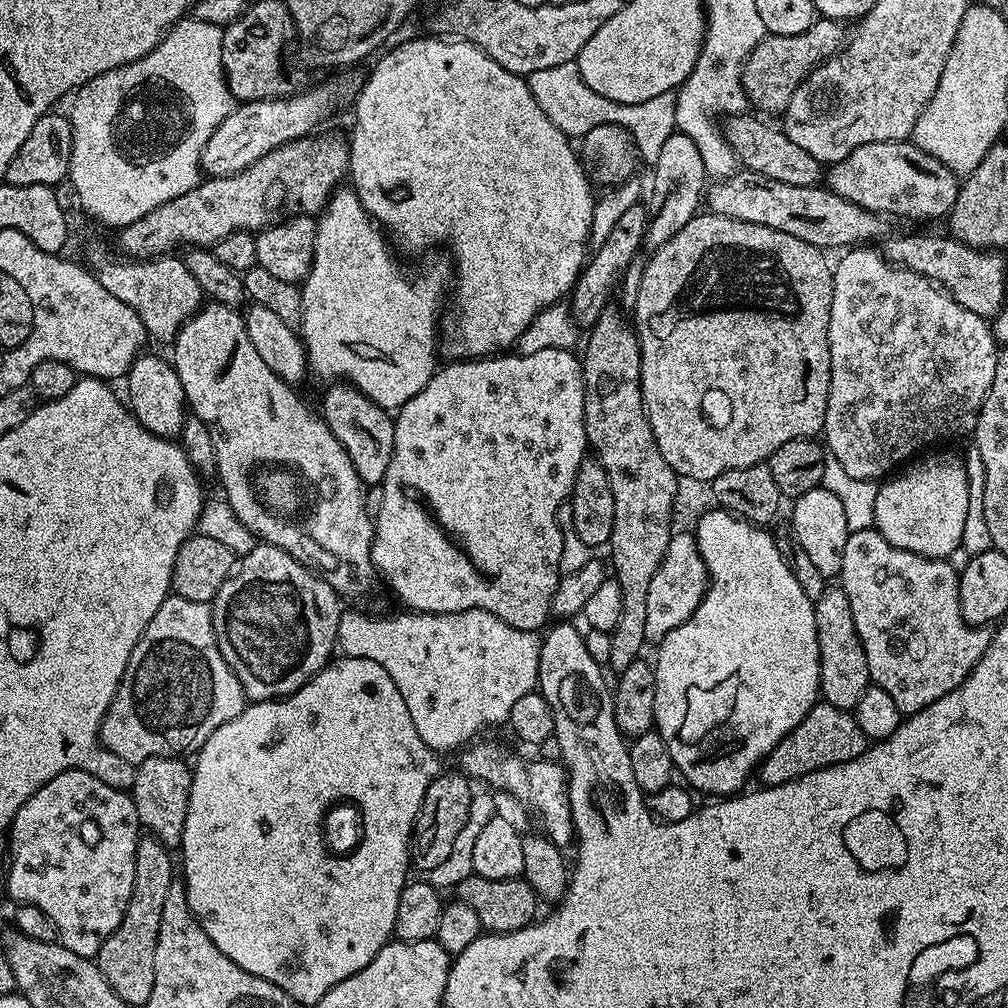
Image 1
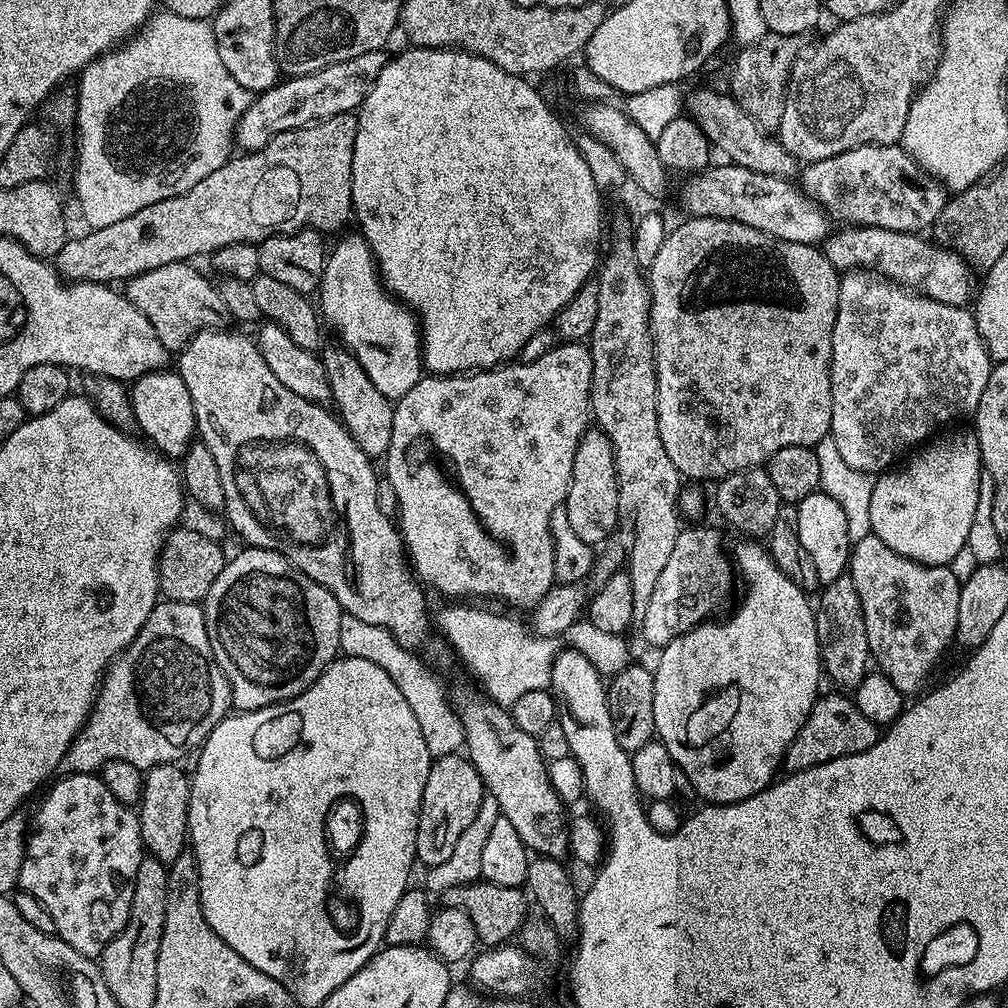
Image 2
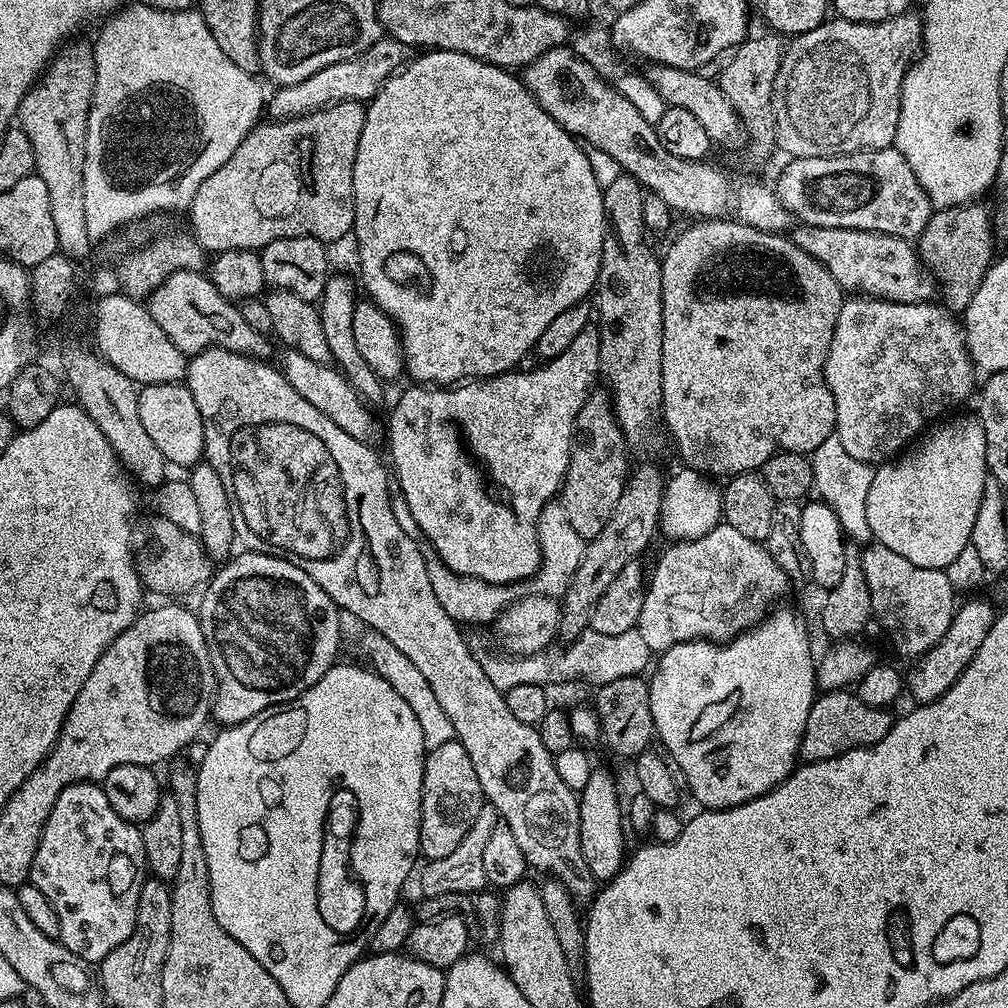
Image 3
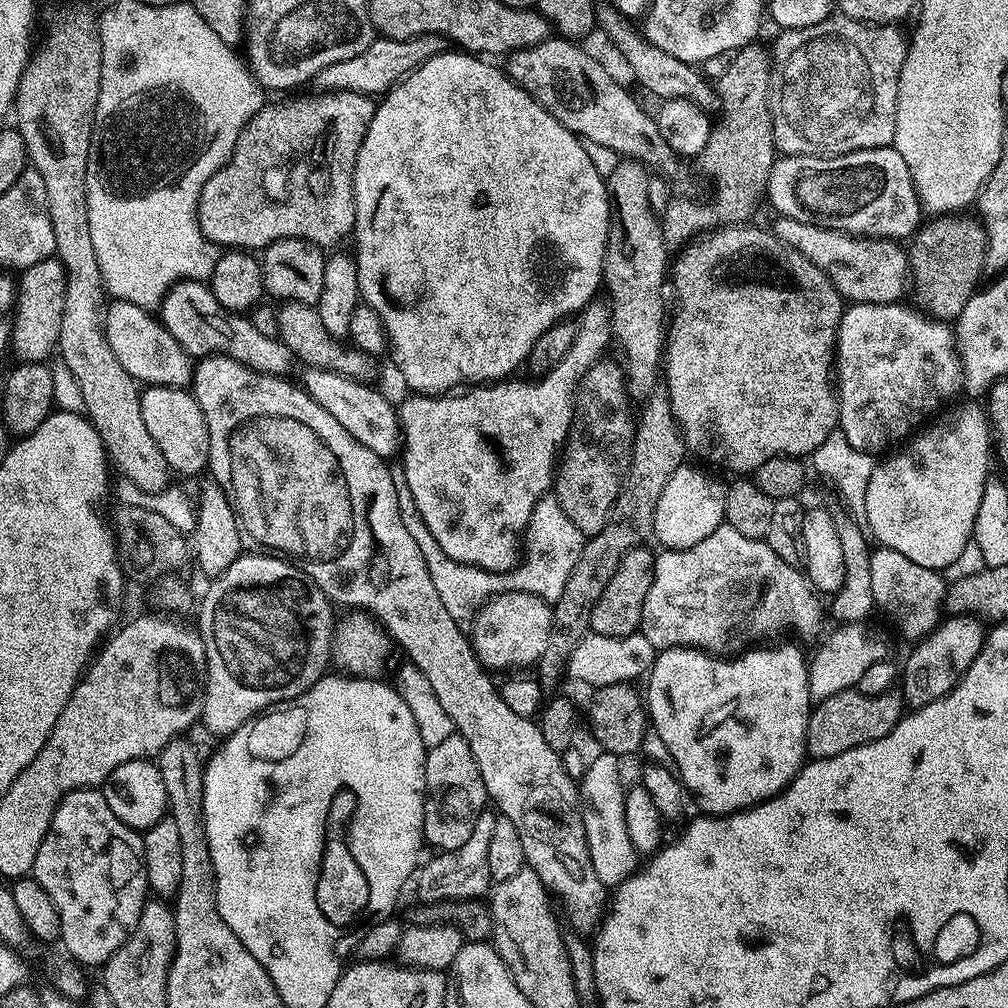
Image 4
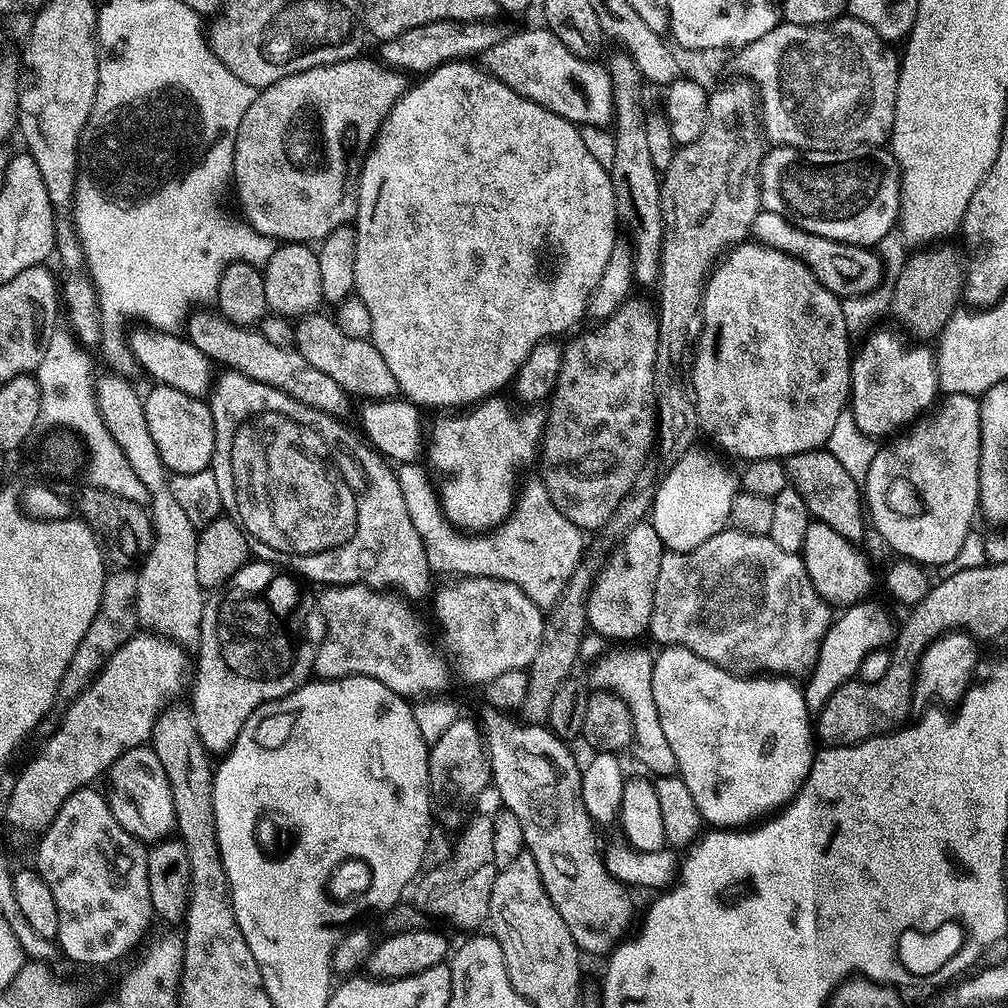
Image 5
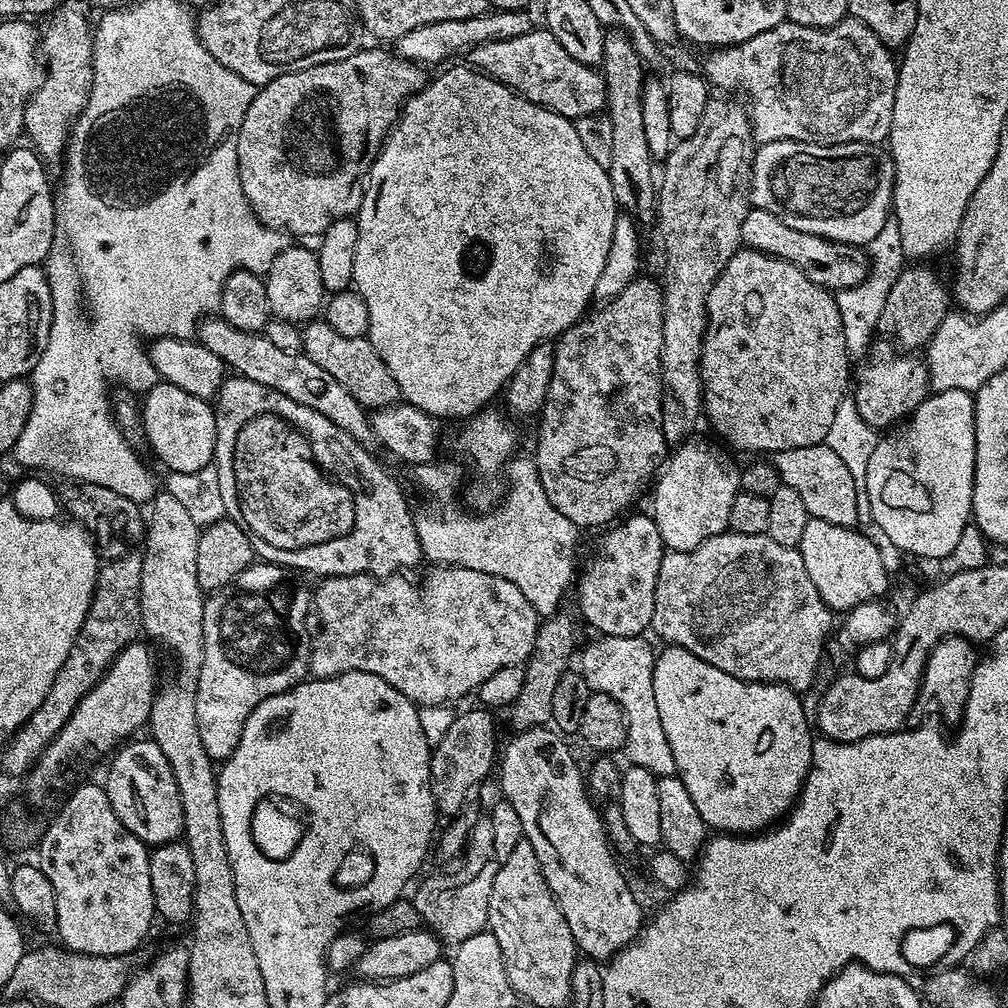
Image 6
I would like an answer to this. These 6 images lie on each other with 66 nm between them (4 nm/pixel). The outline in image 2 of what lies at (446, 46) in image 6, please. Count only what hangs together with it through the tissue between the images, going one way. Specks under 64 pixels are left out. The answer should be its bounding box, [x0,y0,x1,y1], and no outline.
[234,51,390,152]

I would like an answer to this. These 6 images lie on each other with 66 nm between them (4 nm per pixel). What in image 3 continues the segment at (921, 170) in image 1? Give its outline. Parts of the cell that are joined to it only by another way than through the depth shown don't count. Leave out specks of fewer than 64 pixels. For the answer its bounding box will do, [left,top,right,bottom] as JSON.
[774,147,934,242]

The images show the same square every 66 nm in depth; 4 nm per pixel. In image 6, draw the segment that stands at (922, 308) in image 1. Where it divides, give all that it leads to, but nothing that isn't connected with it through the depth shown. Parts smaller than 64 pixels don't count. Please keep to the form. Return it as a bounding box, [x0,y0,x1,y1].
[854,352,930,430]

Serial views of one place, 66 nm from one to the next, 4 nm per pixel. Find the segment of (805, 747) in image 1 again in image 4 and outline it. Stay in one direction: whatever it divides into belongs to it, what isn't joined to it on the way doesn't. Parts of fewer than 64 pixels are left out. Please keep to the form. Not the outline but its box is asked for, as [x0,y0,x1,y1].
[806,687,906,759]

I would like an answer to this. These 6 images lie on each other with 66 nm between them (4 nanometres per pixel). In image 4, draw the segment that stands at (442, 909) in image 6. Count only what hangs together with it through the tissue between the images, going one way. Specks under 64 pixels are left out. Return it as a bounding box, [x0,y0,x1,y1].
[415,810,497,901]

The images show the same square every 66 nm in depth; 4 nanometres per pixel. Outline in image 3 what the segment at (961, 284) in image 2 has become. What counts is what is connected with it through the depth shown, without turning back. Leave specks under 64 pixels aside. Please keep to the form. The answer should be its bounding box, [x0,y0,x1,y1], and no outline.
[790,226,938,304]

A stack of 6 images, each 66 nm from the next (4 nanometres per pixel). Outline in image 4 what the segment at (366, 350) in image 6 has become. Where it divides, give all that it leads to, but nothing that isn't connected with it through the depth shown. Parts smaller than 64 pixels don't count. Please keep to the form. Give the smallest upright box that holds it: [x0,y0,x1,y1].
[278,300,376,382]

